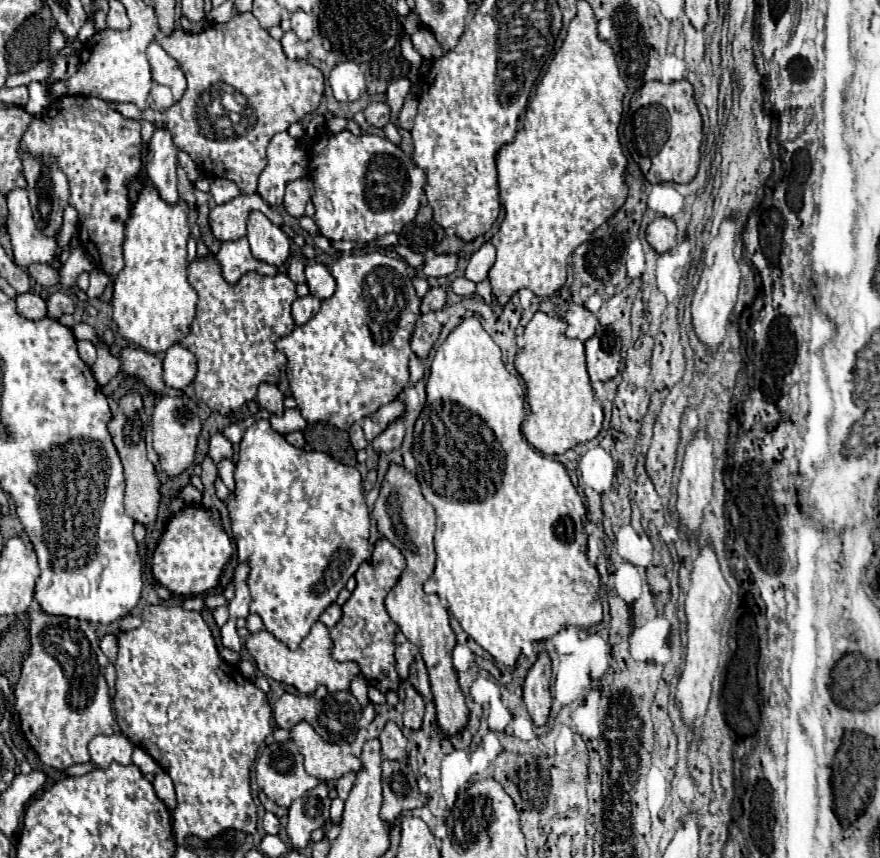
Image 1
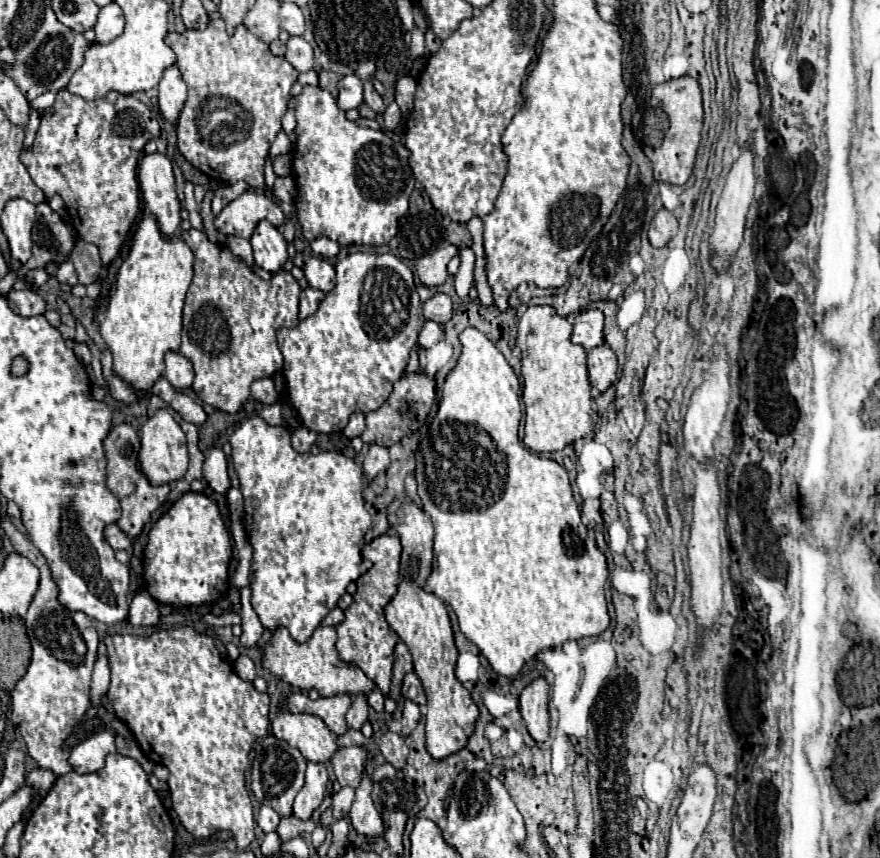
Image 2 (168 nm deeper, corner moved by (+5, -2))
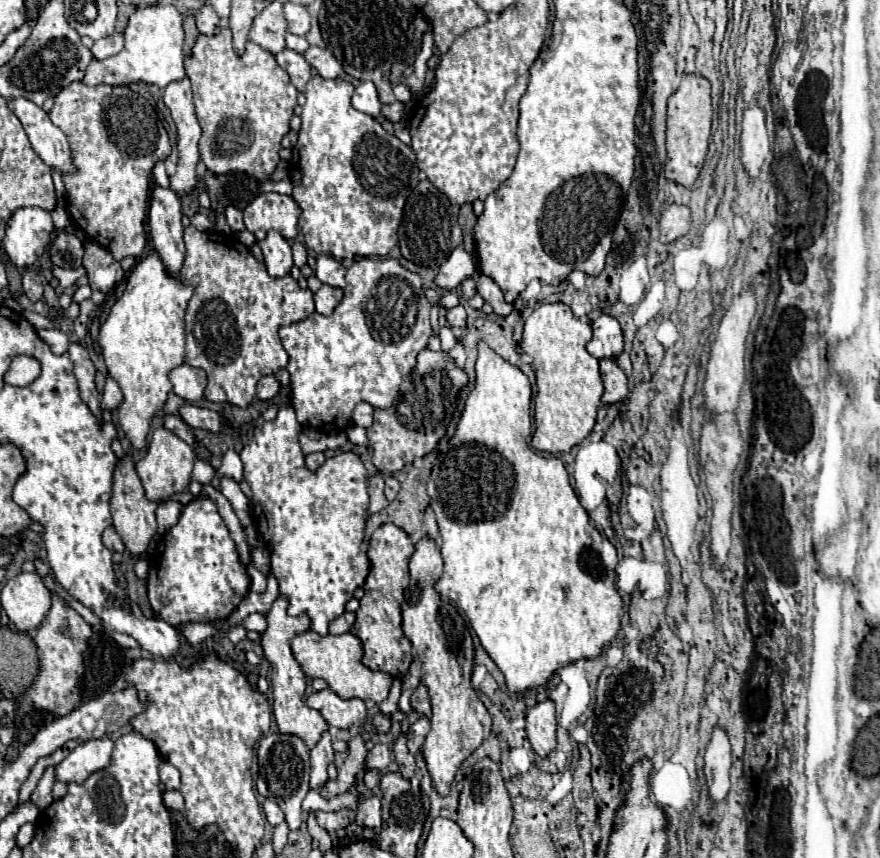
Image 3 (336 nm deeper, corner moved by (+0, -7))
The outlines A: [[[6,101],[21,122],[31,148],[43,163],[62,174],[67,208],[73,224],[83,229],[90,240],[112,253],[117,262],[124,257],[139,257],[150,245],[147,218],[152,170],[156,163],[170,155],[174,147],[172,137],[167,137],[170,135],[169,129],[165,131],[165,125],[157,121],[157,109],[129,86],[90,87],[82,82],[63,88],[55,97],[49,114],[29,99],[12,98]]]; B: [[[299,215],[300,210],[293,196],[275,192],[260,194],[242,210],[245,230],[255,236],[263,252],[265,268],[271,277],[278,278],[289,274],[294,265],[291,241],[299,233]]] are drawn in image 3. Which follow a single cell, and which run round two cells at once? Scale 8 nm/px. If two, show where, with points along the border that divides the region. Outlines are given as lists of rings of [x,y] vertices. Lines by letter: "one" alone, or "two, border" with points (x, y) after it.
A: two, border (49, 114), (50, 120), (66, 137), (70, 159), (73, 163), (73, 170), (62, 174)
B: two, border (290, 241), (277, 230), (270, 229), (258, 242)

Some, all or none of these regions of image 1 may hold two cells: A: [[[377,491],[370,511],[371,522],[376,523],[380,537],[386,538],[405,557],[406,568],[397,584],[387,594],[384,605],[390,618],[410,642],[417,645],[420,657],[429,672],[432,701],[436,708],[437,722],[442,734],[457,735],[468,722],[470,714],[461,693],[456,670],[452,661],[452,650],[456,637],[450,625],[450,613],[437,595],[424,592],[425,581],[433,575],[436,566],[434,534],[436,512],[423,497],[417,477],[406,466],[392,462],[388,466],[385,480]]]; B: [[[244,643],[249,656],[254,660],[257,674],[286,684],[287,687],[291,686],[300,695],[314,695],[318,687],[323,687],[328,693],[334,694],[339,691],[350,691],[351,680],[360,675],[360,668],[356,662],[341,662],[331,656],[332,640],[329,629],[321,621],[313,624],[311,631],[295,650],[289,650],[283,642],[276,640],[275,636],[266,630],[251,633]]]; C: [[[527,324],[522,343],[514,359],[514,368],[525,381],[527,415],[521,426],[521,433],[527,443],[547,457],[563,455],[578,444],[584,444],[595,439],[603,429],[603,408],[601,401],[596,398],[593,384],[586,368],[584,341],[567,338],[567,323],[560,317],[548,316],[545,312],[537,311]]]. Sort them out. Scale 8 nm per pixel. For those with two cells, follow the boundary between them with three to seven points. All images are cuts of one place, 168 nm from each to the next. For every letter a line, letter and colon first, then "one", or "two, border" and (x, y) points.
A: one
B: one
C: one

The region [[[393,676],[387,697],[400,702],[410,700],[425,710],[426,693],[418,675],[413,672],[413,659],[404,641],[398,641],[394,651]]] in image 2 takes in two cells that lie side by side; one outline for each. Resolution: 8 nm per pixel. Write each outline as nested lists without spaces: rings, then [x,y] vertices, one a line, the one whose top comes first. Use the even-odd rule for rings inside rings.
[[[398,641],[397,646],[395,646],[394,657],[392,682],[387,697],[400,702],[402,700],[401,688],[405,674],[414,670],[412,655],[410,655],[408,646],[404,641]]]
[[[409,672],[405,674],[401,688],[401,697],[402,700],[410,700],[418,704],[418,707],[421,708],[422,711],[425,710],[425,704],[427,702],[426,693],[416,673]]]

